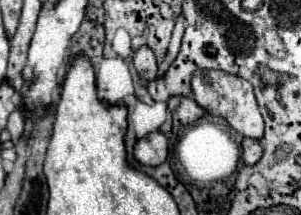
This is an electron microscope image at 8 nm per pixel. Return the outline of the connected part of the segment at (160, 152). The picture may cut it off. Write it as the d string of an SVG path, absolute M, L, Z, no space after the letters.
M154 131L142 139L138 139L134 147L134 157L142 165L160 165L168 157L168 139L160 133Z

